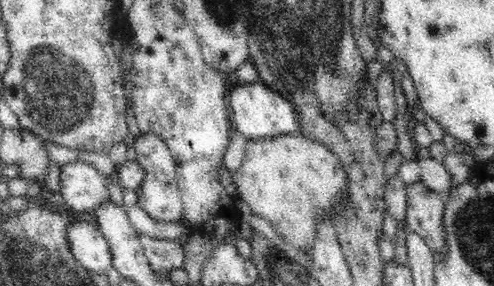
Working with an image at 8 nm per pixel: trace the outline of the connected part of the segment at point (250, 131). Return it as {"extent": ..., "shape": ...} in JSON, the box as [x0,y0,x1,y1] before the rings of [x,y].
{"extent":[229,83,305,141],"shape":[[[237,83],[230,93],[229,107],[236,129],[248,140],[262,141],[292,134],[304,136],[305,126],[301,122],[301,112],[297,111],[292,99],[286,99],[286,96],[280,95],[264,83],[250,85]]]}

